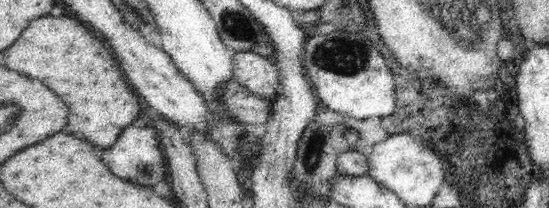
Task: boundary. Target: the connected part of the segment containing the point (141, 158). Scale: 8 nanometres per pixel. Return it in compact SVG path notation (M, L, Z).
M129 125L127 129L123 129L123 133L113 143L113 147L107 147L103 151L103 163L111 169L111 173L135 185L146 185L153 188L159 181L169 178L164 151L159 143L159 134L149 126Z

